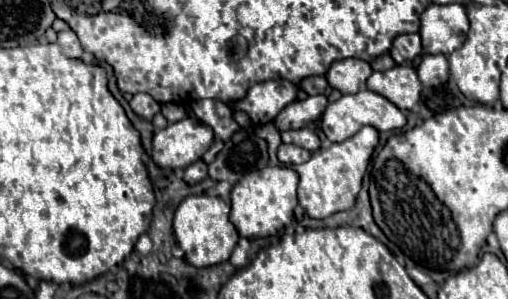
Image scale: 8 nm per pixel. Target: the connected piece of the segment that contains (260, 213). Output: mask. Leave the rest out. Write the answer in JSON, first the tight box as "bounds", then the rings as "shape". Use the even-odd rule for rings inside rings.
{"bounds":[230,166,298,238],"shape":[[[266,166],[262,170],[252,170],[246,178],[236,182],[232,188],[230,222],[236,226],[238,234],[244,238],[266,238],[288,226],[298,204],[296,186],[298,174],[288,166]]]}

